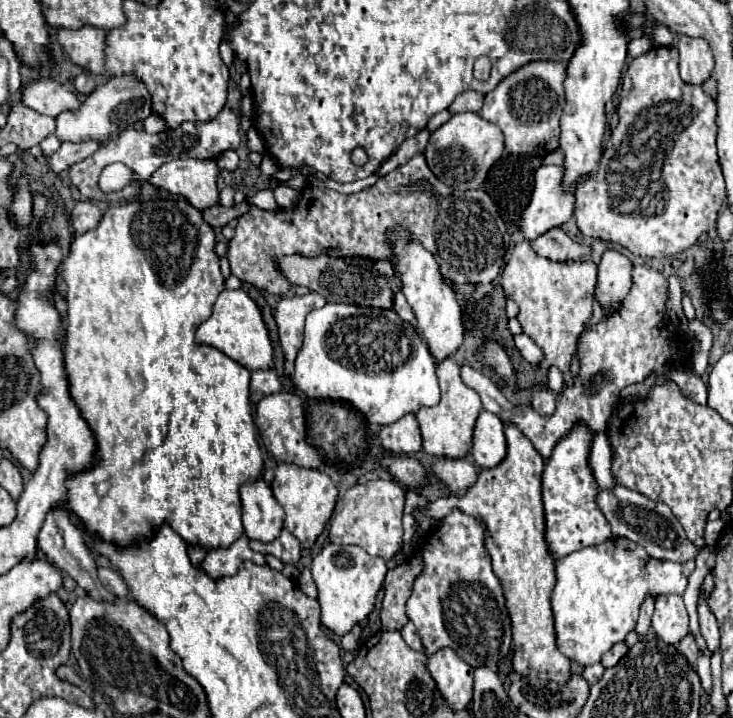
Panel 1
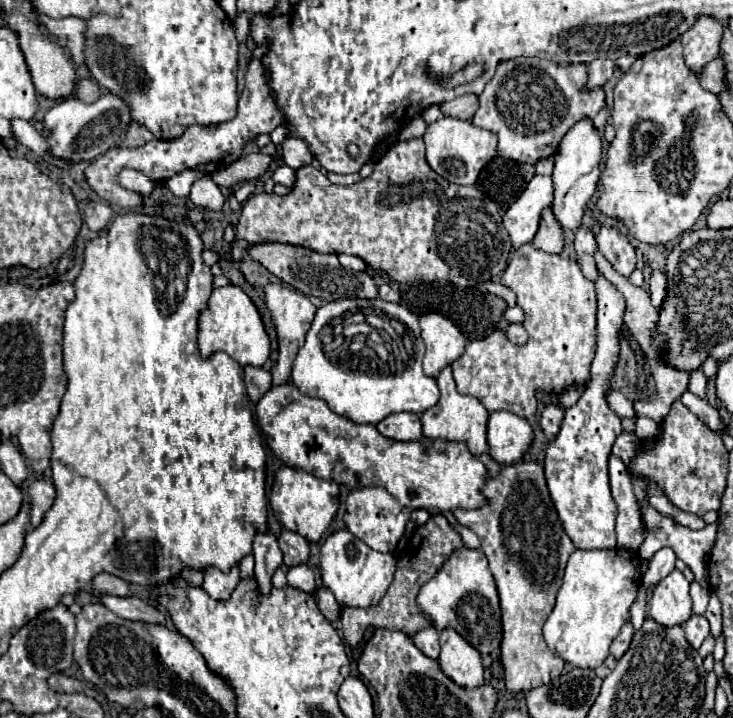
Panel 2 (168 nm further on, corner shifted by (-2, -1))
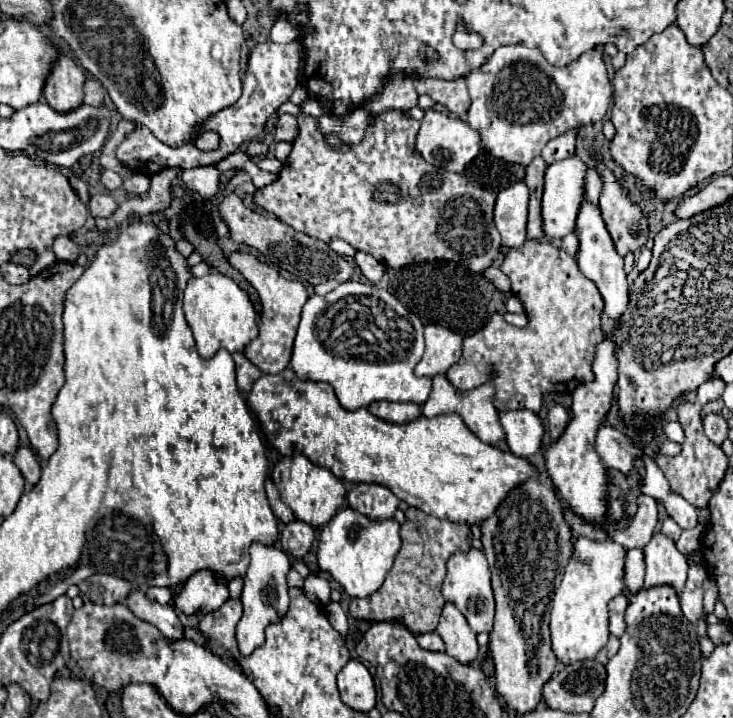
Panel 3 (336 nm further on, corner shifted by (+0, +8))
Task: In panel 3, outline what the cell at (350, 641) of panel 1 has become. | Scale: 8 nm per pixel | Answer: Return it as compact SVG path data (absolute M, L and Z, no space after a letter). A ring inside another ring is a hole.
M410 507L406 521L400 525L402 549L394 561L394 567L386 575L382 587L364 599L352 599L350 615L354 619L370 621L402 621L414 633L434 631L444 607L442 583L446 575L446 561L450 555L472 549L472 531L468 525L454 523L448 519L438 519Z

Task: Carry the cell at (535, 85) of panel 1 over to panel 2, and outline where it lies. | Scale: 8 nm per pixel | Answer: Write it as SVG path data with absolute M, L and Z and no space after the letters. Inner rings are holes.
M514 58L502 62L494 78L480 94L480 108L472 122L498 136L498 156L516 162L536 164L540 158L554 156L560 140L572 124L584 116L594 118L606 104L604 90L584 90L586 64L556 64L542 58Z

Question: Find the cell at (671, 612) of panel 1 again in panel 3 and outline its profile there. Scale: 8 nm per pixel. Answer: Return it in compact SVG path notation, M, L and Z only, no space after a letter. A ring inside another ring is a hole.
M654 533L642 551L646 561L644 587L656 587L658 583L674 583L674 587L682 591L686 583L688 563L686 557L676 549L676 543L664 533Z

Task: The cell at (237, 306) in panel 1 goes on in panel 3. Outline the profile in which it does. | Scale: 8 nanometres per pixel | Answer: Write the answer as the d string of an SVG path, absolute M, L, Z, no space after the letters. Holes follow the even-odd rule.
M210 271L204 277L192 277L184 289L184 315L192 329L196 349L204 359L210 359L218 349L230 353L244 351L244 347L258 335L256 311L246 295L230 277Z

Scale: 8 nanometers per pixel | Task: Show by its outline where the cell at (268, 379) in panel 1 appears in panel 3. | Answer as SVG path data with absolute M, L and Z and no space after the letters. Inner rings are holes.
M232 353L232 359L236 363L236 377L238 377L238 389L242 393L248 393L252 383L262 375L258 367L254 367L242 353Z

